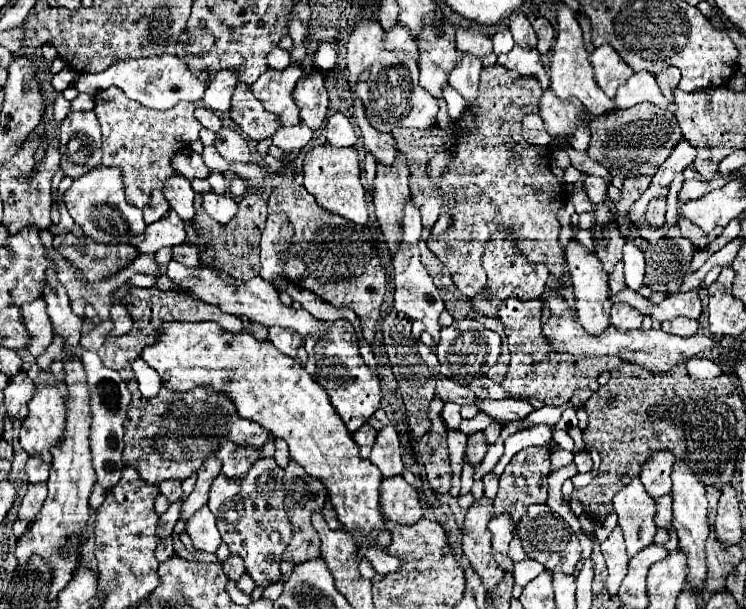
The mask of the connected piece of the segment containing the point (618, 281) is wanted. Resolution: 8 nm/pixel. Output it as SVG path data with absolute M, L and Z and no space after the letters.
M618 262L616 268L614 268L614 272L610 274L610 290L612 290L614 294L618 294L618 292L622 292L624 288L626 288L626 284L624 284L624 274L622 274L622 264Z

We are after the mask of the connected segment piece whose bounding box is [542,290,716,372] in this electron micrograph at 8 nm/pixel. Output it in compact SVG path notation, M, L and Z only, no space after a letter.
M546 290L542 294L542 300L546 300L550 304L550 312L552 312L550 320L542 326L544 338L552 344L554 350L564 350L564 352L570 352L576 356L610 356L610 354L616 354L622 360L642 364L652 372L666 372L668 368L672 368L680 360L702 354L706 348L712 348L716 342L716 338L704 336L704 334L694 334L694 336L682 338L682 336L672 336L672 334L666 334L666 332L654 330L654 328L650 328L650 330L638 328L632 332L620 332L620 330L608 326L600 336L592 336L592 334L584 332L584 328L580 328L576 314L564 304L562 296L552 296L552 292Z

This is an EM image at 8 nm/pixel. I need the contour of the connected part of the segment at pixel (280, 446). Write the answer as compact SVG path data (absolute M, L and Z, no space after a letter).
M276 438L276 440L274 440L274 444L276 444L276 454L274 454L274 460L278 462L278 466L280 466L280 468L286 468L286 464L290 462L288 446L286 446L286 442L284 442L282 438Z

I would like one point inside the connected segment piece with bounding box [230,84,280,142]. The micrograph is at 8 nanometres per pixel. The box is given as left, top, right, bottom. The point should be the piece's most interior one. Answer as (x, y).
(247, 112)

